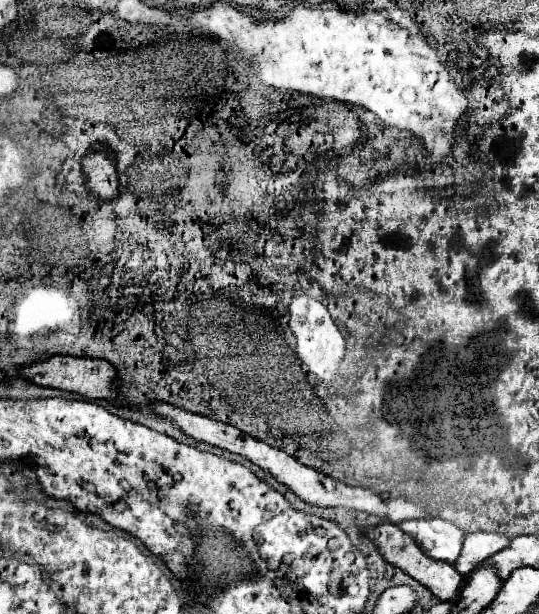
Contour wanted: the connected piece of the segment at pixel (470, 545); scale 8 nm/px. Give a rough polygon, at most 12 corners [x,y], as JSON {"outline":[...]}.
{"outline":[[468,533],[458,557],[458,571],[468,577],[478,563],[508,545],[500,533]]}

